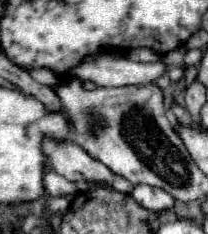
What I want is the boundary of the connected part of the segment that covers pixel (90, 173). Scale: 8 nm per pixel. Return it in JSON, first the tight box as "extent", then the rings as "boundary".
{"extent":[41,137,133,193],"boundary":[[[45,137],[41,143],[45,163],[49,169],[57,171],[69,181],[105,181],[107,187],[129,193],[133,185],[127,179],[121,179],[109,171],[103,163],[95,161],[83,147],[79,147],[71,139],[55,139],[55,137]]]}

